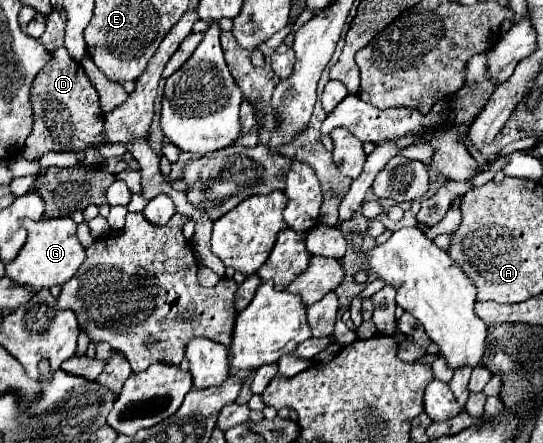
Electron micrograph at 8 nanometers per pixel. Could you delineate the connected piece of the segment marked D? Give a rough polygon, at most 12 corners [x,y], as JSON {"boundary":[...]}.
{"boundary":[[65,47],[37,75],[21,155],[99,169],[99,95]]}

